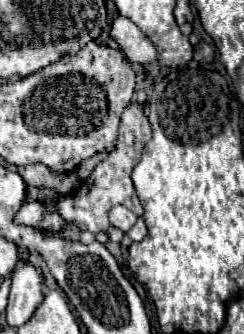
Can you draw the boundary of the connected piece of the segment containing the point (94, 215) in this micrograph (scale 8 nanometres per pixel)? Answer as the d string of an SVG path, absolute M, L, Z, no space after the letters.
M132 102L130 106L124 108L122 118L120 118L118 146L108 154L106 160L102 160L94 168L94 172L88 176L88 180L84 180L74 192L62 196L56 202L56 210L60 212L60 216L64 220L68 220L68 222L76 222L82 230L88 230L88 232L94 232L94 234L108 230L108 226L110 226L108 212L116 204L126 204L126 208L130 208L134 214L142 216L144 210L142 210L142 206L138 202L138 196L136 196L130 172L138 164L140 154L142 154L146 142L150 142L150 138L152 138L152 130L150 130L148 118L144 116L142 106L138 106L138 104Z

